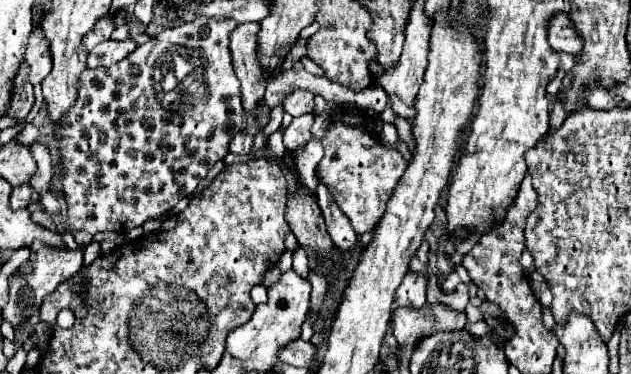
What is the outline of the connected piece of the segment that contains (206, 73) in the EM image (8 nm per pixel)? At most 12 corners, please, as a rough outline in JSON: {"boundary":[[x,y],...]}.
{"boundary":[[199,17],[83,69],[47,141],[67,231],[127,233],[243,129]]}

